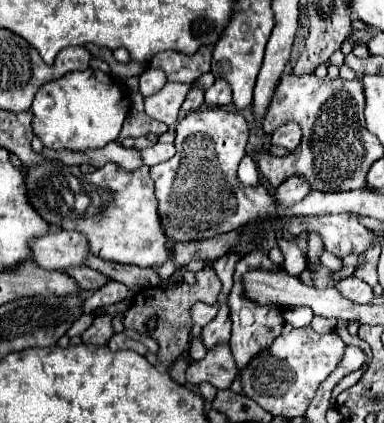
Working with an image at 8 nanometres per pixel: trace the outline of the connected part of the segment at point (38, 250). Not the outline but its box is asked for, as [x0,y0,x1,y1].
[29,231,89,269]

